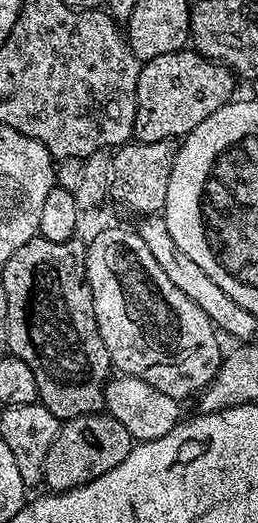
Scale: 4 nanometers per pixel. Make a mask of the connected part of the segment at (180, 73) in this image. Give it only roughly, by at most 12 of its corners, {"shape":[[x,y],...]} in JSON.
{"shape":[[186,49],[141,63],[133,139],[177,141],[233,95]]}

